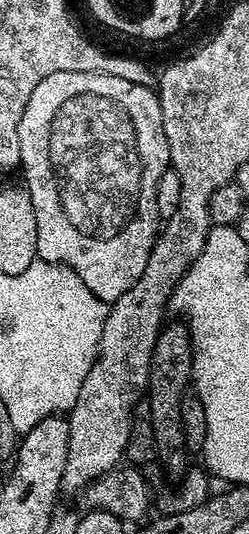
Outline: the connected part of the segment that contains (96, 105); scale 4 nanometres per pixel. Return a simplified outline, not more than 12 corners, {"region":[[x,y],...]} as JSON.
{"region":[[50,74],[18,126],[37,257],[122,298],[158,235],[159,95]]}

